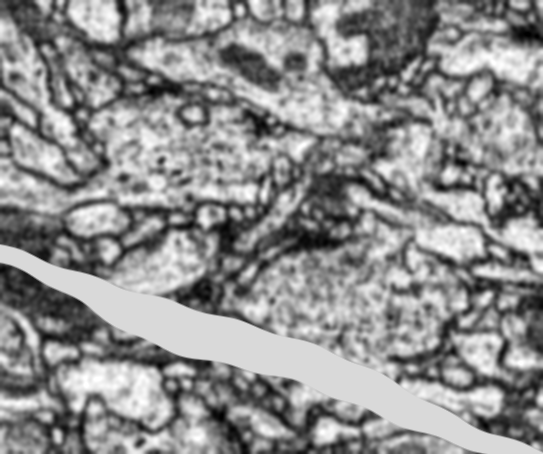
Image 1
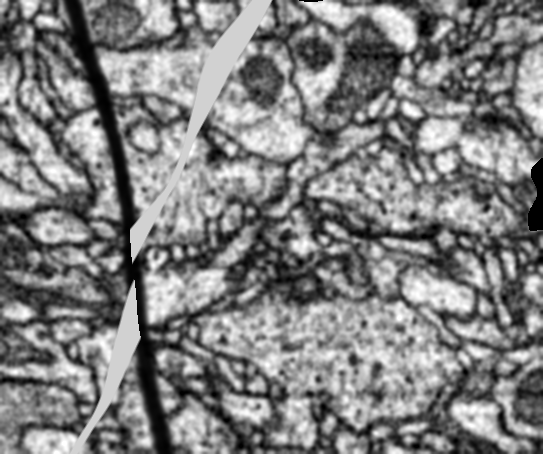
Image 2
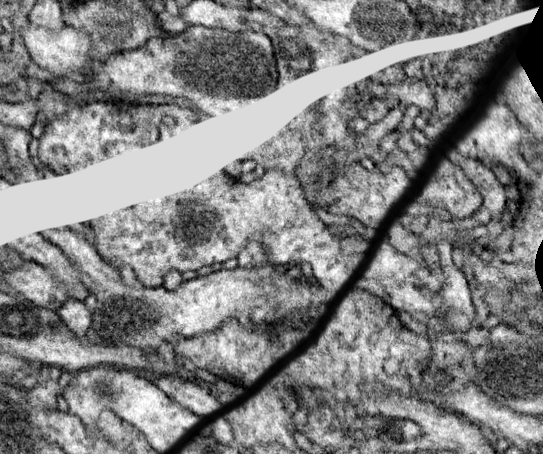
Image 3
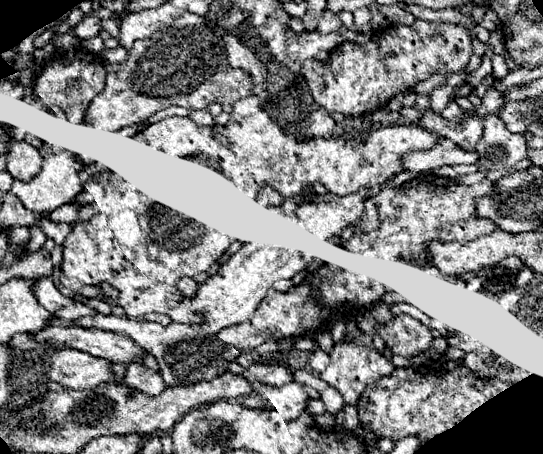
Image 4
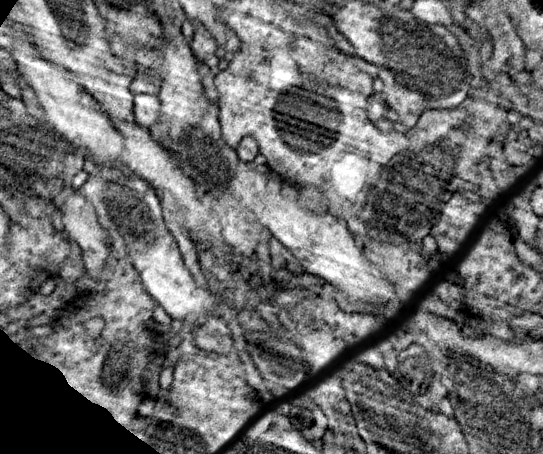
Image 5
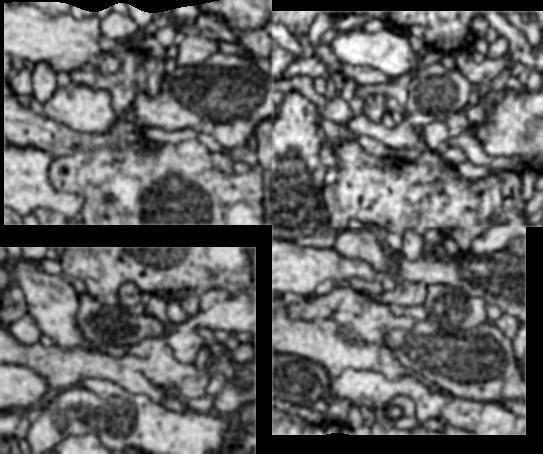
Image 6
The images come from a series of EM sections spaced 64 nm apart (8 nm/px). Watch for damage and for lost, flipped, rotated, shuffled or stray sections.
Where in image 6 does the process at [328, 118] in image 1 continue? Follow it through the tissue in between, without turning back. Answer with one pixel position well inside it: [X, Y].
[226, 97]

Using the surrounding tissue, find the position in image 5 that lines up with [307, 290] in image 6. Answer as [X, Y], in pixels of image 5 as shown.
[348, 299]

